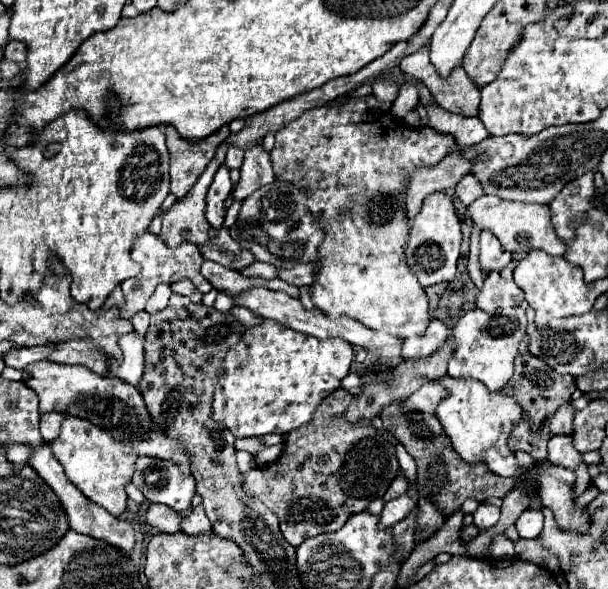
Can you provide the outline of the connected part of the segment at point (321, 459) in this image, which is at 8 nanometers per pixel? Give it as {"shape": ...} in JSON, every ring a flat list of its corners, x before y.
{"shape":[[345,389,333,391,313,413,311,423,299,427,297,431,291,431,285,441,285,449,281,457,275,463,255,467,247,473,243,473,243,491,261,503,265,503,281,523,283,537,293,545,299,547,307,537,317,537,323,533,337,531,343,527,343,523,355,515,367,509,371,499,381,499,391,481,397,477,399,463,395,459,393,445,373,427,351,427,351,423,345,423,343,411,347,409,347,403,351,401,351,393]]}

